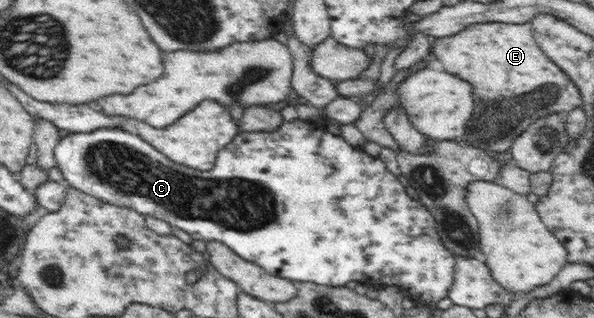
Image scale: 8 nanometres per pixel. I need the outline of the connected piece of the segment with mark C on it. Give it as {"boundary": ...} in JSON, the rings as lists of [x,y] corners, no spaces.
{"boundary":[[[302,119],[283,122],[282,126],[274,132],[247,132],[240,133],[232,139],[217,154],[217,161],[207,171],[196,170],[168,160],[164,154],[154,150],[150,144],[146,144],[140,136],[116,130],[116,128],[98,128],[88,134],[72,132],[59,140],[55,146],[55,161],[64,177],[64,182],[72,188],[77,188],[86,194],[99,198],[104,202],[112,202],[116,206],[128,206],[132,210],[145,216],[153,216],[168,222],[172,227],[181,228],[190,234],[194,240],[222,242],[229,246],[238,256],[250,262],[256,263],[271,275],[288,279],[289,281],[312,282],[317,285],[329,287],[341,287],[348,284],[350,280],[366,285],[372,284],[376,287],[398,286],[404,294],[410,294],[412,298],[418,296],[422,302],[438,302],[446,298],[448,289],[451,288],[455,278],[455,255],[448,247],[440,242],[440,236],[436,232],[436,221],[430,211],[416,202],[410,200],[406,189],[402,188],[399,177],[386,170],[386,165],[379,157],[373,157],[360,147],[349,144],[340,135],[332,136],[330,132],[316,128],[314,124]]]}

